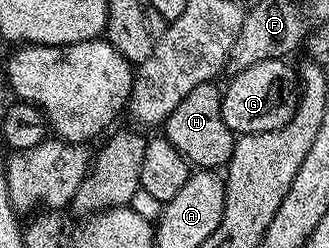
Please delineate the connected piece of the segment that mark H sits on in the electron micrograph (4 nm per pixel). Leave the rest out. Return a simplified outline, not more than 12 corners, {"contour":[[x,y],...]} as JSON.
{"contour":[[221,86],[194,87],[162,126],[189,166],[227,166],[236,137]]}

